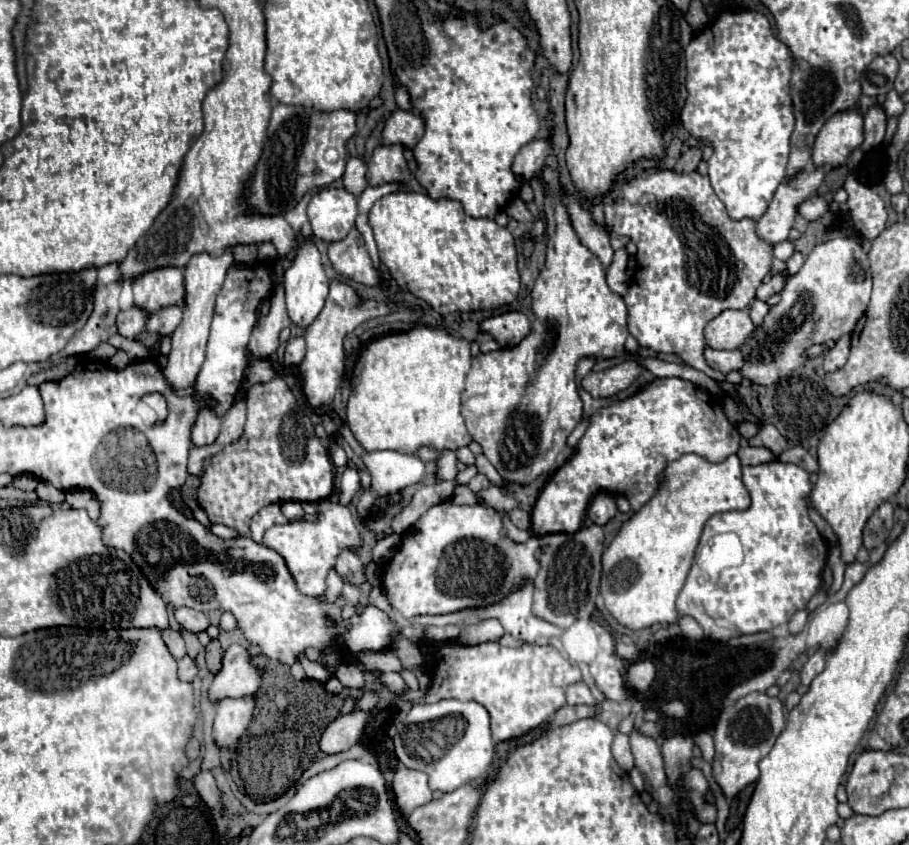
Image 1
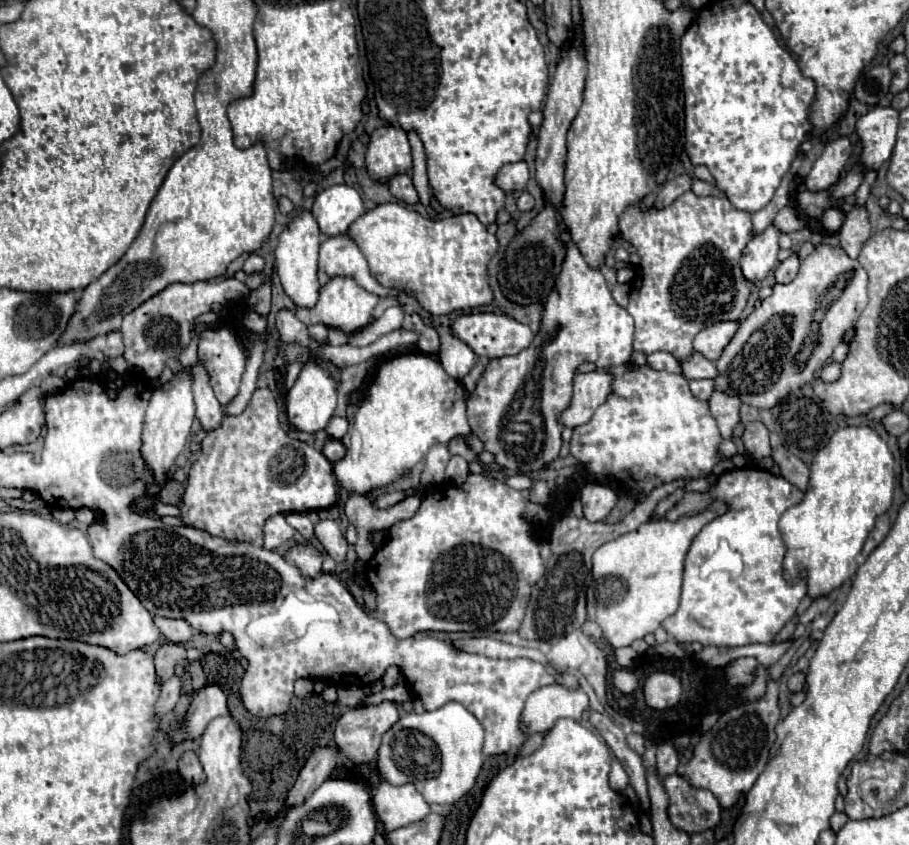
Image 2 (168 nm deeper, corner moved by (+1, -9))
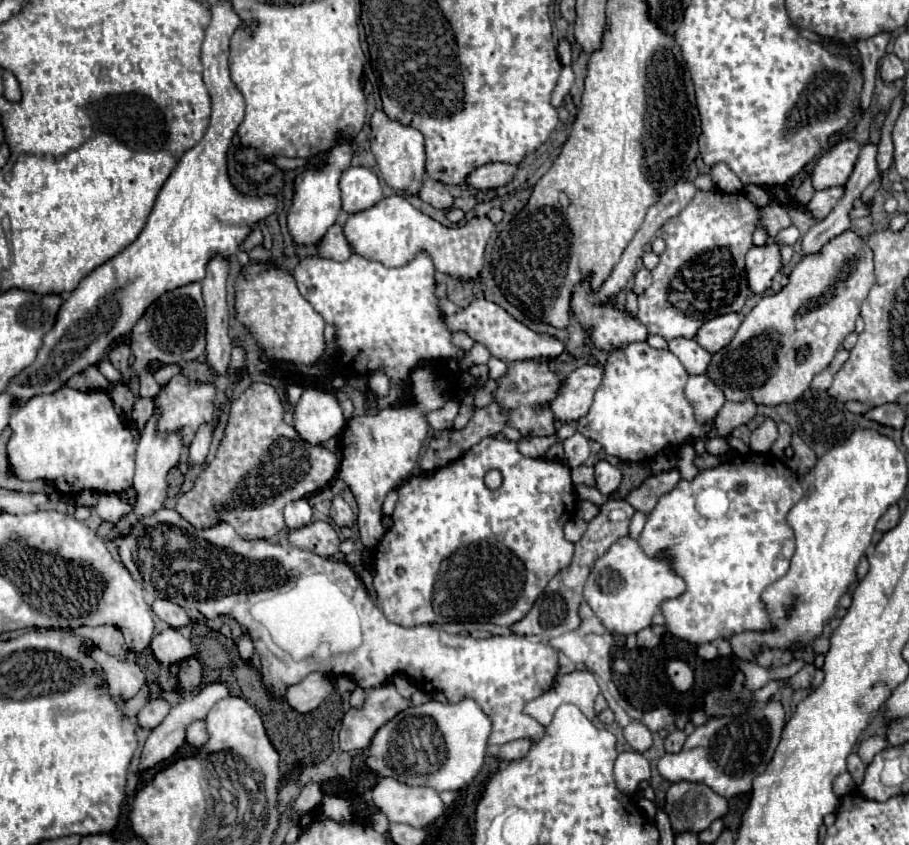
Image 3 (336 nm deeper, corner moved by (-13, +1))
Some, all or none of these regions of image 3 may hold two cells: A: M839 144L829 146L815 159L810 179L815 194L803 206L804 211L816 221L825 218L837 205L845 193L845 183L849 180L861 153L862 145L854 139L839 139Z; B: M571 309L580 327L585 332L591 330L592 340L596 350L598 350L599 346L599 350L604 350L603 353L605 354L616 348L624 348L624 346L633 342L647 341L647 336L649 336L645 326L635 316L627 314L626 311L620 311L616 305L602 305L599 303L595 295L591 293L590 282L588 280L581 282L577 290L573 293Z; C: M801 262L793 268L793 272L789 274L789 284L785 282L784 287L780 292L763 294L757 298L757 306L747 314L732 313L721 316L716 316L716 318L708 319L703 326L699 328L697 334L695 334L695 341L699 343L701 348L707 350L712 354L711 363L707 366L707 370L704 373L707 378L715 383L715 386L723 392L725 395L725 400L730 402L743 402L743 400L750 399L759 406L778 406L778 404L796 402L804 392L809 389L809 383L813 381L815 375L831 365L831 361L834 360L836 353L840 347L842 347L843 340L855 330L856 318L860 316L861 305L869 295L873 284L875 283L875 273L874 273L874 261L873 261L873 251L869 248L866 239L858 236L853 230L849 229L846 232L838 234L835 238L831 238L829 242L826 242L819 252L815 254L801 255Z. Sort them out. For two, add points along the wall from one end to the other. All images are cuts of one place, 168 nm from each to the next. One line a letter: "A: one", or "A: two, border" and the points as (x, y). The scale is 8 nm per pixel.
A: two, border (843, 187), (836, 185), (815, 191)
B: one
C: two, border (742, 316), (732, 338), (712, 355)

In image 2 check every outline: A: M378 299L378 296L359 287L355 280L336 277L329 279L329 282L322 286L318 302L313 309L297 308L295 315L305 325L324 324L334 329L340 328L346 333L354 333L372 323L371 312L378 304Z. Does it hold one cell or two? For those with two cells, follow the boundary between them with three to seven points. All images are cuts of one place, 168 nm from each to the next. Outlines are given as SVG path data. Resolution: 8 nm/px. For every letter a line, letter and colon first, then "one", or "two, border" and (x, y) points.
A: one

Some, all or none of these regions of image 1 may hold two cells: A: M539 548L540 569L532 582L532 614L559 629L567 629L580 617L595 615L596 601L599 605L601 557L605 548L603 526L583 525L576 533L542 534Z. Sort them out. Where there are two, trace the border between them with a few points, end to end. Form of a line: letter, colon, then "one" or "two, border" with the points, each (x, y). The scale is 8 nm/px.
A: one

